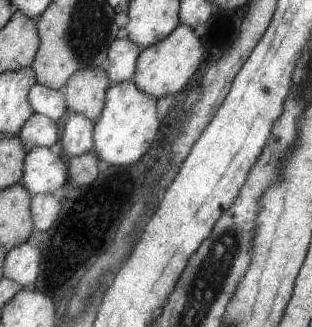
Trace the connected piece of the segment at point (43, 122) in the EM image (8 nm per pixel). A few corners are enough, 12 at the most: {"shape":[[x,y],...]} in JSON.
{"shape":[[33,113],[17,136],[30,151],[51,148],[61,126]]}

